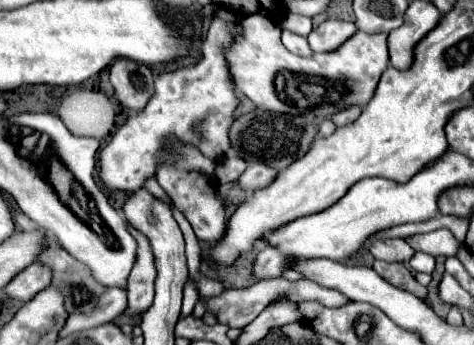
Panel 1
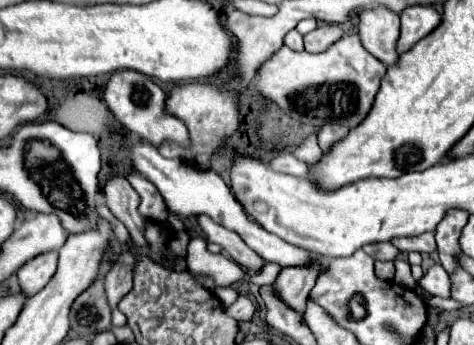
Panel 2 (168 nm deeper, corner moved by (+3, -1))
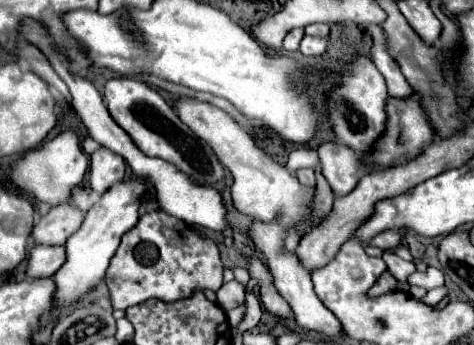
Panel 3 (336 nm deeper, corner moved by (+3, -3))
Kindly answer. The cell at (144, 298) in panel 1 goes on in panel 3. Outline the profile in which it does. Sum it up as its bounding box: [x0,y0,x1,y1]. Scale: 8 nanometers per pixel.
[90,146,124,194]

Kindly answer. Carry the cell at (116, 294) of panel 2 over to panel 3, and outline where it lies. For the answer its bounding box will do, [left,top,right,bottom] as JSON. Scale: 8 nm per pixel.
[104,210,222,310]

